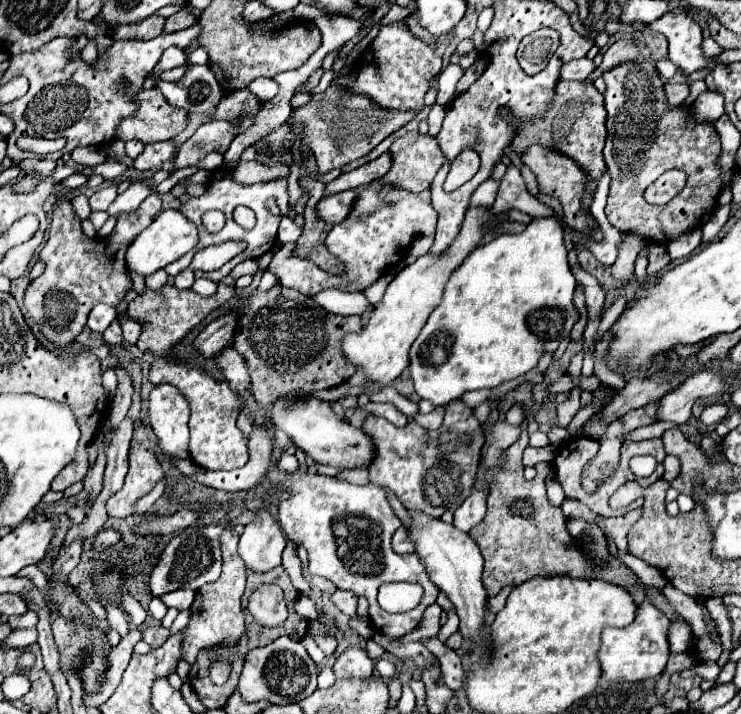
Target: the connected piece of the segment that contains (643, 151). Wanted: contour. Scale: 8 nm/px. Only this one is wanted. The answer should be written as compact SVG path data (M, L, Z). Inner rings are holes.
M632 60L618 64L610 70L604 72L604 82L606 82L606 92L604 92L604 102L608 110L608 138L604 146L604 162L610 172L610 194L608 194L608 204L606 204L606 216L612 226L616 226L620 232L634 232L646 236L650 242L665 244L674 240L680 234L692 232L696 228L702 228L710 216L714 214L718 206L718 194L722 190L722 168L718 164L722 144L720 136L716 134L714 122L696 122L688 112L686 104L680 106L670 106L666 92L664 92L664 80L660 78L656 66L652 60ZM680 168L686 172L688 182L684 190L666 206L652 206L644 200L646 188L662 176L666 170Z

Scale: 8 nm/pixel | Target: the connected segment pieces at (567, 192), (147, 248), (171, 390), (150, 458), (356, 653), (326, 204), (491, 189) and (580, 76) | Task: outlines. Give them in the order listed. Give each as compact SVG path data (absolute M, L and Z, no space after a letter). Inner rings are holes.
M530 146L526 150L526 154L522 156L522 162L536 174L540 192L560 200L560 204L564 206L564 222L566 222L566 226L570 226L576 232L590 232L594 228L594 218L590 214L586 214L582 210L582 206L580 206L582 192L584 192L584 186L586 186L586 174L578 168L576 162L562 156L560 152L554 152L554 150L542 148L542 146Z
M162 210L156 216L156 220L142 234L138 234L134 238L134 242L128 246L126 264L134 272L138 272L142 276L150 276L156 270L168 266L170 262L174 262L180 256L184 256L186 252L190 252L196 244L198 244L198 228L194 226L194 222L186 220L186 216L180 214L180 210Z
M158 384L150 392L150 426L158 436L158 446L172 458L190 458L188 452L188 418L190 406L178 388Z
M130 446L130 470L122 488L108 500L108 514L116 518L128 518L132 514L132 506L146 496L160 480L164 478L164 470L158 464L156 456L144 448Z
M350 646L336 658L332 668L336 678L370 678L374 672L374 660L364 648Z
M346 190L342 194L324 196L318 202L318 216L322 216L322 220L326 220L326 224L342 222L346 218L346 214L350 212L354 198L356 198L356 190Z
M488 178L486 182L482 182L476 192L472 194L472 204L470 206L492 206L494 204L494 198L496 198L496 192L498 192L498 182Z
M578 58L566 64L560 72L560 80L586 80L594 72L594 60L590 58Z

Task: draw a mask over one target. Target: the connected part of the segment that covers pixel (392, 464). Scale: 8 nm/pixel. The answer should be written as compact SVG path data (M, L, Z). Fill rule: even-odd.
M462 400L446 404L444 426L454 434L468 434L470 442L454 440L442 444L438 438L430 438L428 430L422 430L416 422L398 428L384 418L368 416L362 424L362 432L370 436L376 450L374 460L368 464L370 482L390 488L410 510L422 510L434 518L440 518L448 510L456 512L456 508L472 494L484 432L480 422L472 416L472 410Z

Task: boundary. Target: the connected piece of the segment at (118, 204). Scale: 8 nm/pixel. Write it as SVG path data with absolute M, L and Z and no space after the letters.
M134 182L124 194L118 194L118 198L109 206L107 213L109 216L118 218L122 212L134 212L138 210L140 202L152 194L152 188L146 182Z

